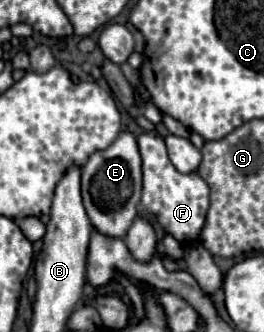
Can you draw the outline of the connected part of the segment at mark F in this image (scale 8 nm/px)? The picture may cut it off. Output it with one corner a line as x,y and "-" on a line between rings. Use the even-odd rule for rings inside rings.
144,132
137,136
137,144
143,159
143,193
141,207
155,217
161,229
173,235
181,245
199,241
201,229
209,209
209,187
197,173
179,173
169,161
163,137
155,132

